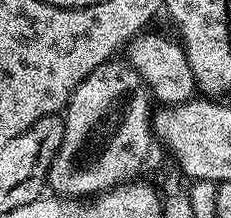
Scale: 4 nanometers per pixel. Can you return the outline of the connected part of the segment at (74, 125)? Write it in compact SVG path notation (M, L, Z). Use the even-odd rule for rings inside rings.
M112 59L97 67L73 91L70 103L67 104L63 126L65 135L61 139L61 147L47 172L47 185L56 197L64 199L91 199L100 193L116 186L134 182L135 177L143 169L147 156L151 153L153 130L153 98L148 86L139 79L139 73L131 68L126 60Z

